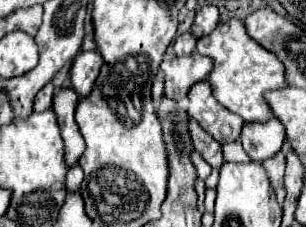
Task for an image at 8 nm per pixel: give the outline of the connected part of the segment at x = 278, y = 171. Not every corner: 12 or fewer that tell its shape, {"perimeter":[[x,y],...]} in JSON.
{"perimeter":[[277,153],[263,167],[271,179],[277,201],[283,203],[285,155]]}

